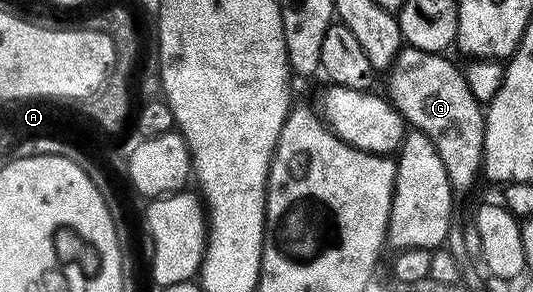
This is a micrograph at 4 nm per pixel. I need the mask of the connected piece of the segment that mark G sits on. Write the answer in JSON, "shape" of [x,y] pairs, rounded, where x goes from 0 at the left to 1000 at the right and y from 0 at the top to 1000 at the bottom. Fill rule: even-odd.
{"shape":[[[762,154],[747,182],[728,260],[732,260],[732,318],[728,315],[732,353],[752,390],[764,432],[788,445],[812,479],[854,664],[867,668],[882,651],[904,586],[910,384],[902,349],[893,342],[880,308],[872,247],[861,226],[857,233],[831,185],[795,178]]]}

